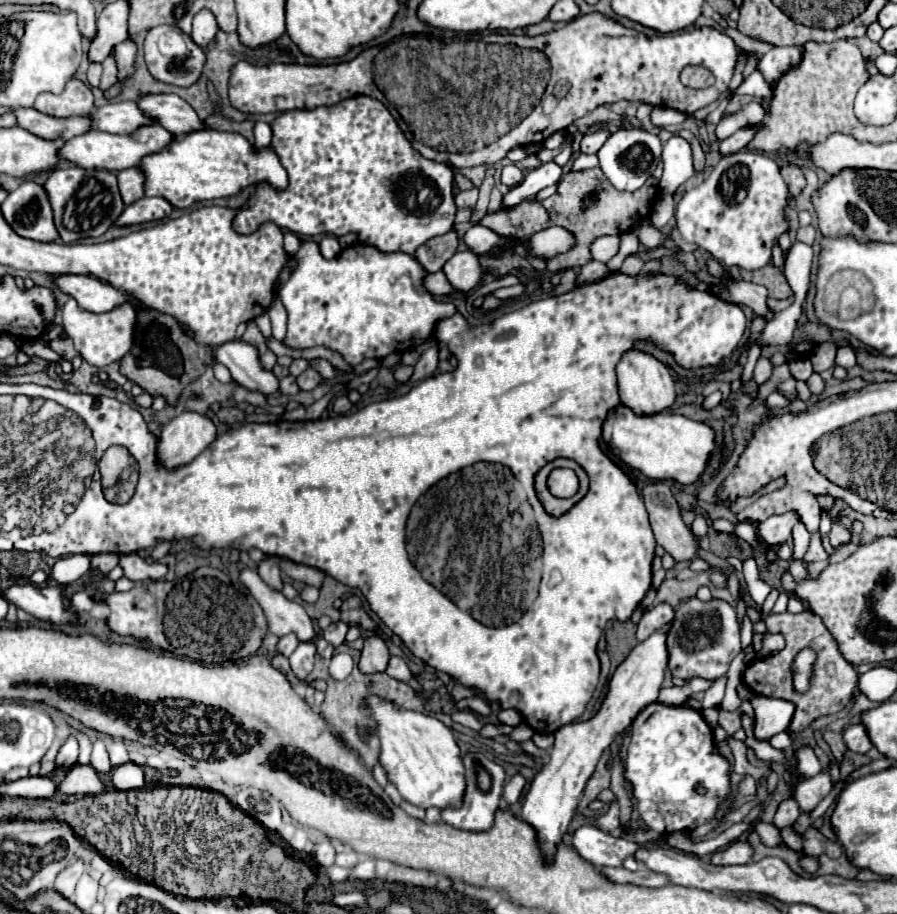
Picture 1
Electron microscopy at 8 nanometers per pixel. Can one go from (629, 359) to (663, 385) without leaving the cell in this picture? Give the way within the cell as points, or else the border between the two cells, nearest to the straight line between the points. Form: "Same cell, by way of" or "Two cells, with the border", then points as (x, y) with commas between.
Same cell, by way of (648, 370)

